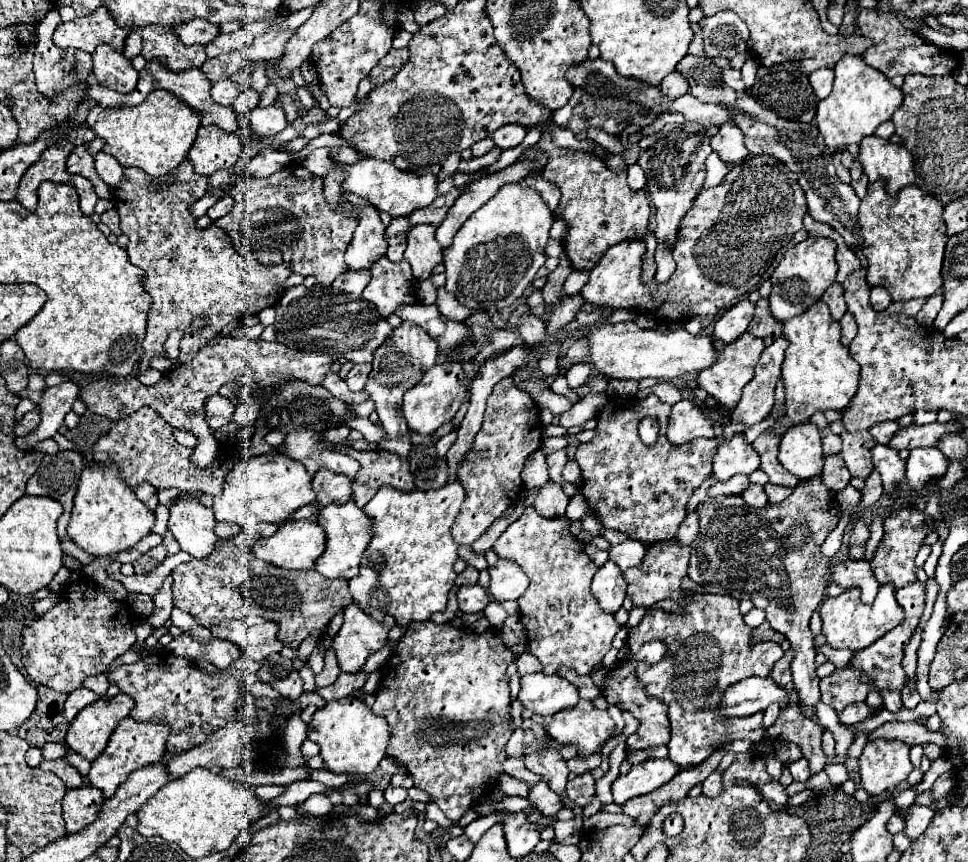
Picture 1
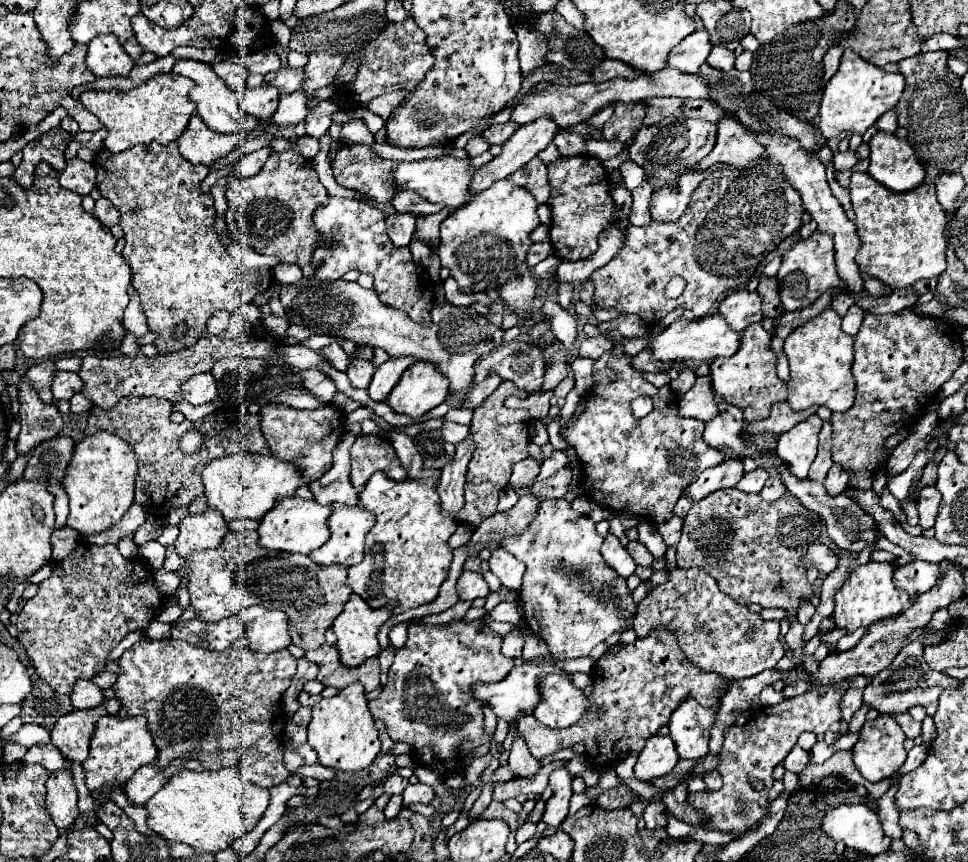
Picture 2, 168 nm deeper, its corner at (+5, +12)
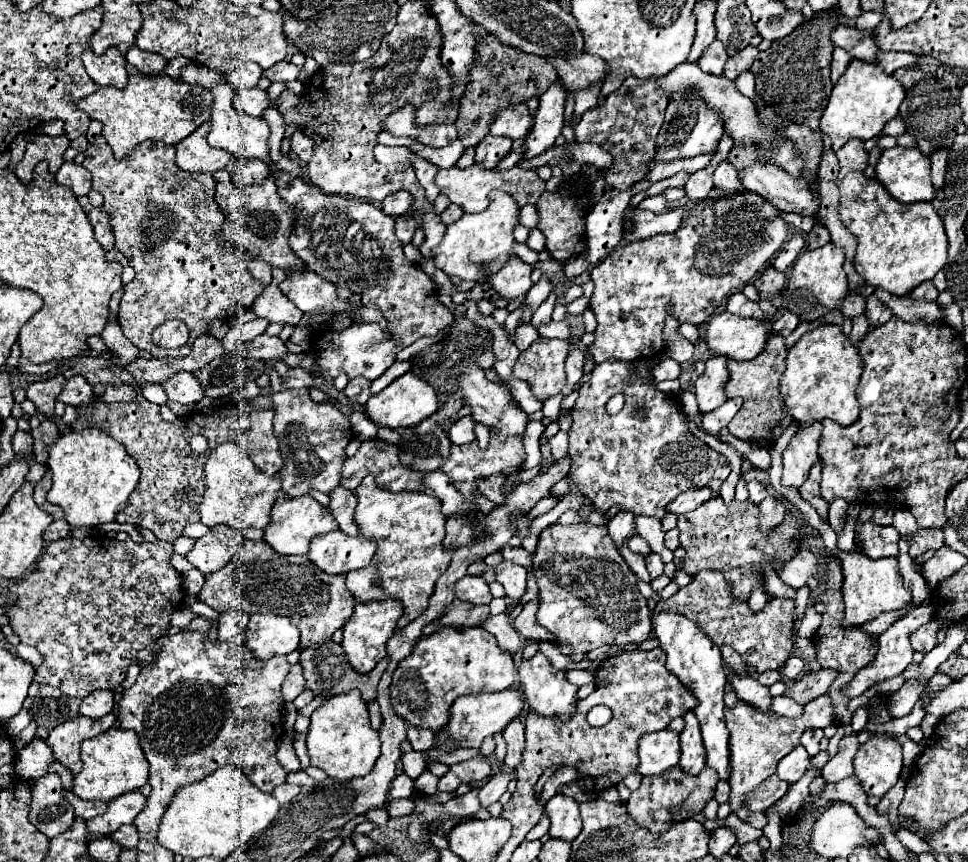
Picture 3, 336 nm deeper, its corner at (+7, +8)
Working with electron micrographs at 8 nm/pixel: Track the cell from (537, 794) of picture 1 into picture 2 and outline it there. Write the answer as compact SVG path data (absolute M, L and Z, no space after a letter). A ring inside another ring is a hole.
M515 731L515 737L513 737L513 749L511 749L511 755L509 755L509 767L519 773L521 777L535 777L535 773L539 771L539 761L529 753L527 749L527 743L523 741L523 737Z

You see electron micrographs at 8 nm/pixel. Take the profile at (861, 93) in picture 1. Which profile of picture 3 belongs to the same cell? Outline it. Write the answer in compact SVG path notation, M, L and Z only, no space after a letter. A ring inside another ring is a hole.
M853 59L831 91L819 129L821 133L831 137L833 151L837 151L845 141L853 137L861 141L877 137L881 135L885 123L897 115L903 99L903 85L893 75L885 75L885 71L879 65L869 65L865 61Z

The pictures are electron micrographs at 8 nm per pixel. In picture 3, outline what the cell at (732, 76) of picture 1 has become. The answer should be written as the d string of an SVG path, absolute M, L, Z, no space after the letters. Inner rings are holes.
M713 41L711 49L707 49L701 57L701 61L697 63L701 67L701 71L707 71L707 73L713 73L713 75L721 75L723 73L723 65L727 61L727 51L725 47L721 45L721 41Z

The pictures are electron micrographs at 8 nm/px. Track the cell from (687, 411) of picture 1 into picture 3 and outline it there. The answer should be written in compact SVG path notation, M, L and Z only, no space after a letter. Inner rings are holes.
M709 357L705 365L705 373L695 381L695 395L701 413L709 413L727 401L723 385L729 379L725 357Z

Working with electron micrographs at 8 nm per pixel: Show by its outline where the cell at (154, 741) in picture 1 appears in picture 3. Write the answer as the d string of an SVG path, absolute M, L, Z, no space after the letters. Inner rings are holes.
M111 727L109 731L85 739L81 743L81 761L83 771L75 775L75 795L81 799L97 799L97 801L113 801L115 797L135 791L143 785L147 785L149 767L143 755L143 749L137 741L137 733L123 731L117 727Z

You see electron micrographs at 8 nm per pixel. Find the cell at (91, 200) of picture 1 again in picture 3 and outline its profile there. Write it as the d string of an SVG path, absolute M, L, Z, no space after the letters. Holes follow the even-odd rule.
M73 161L63 163L63 167L57 171L55 179L59 181L59 185L71 189L77 197L87 195L91 189L91 173Z

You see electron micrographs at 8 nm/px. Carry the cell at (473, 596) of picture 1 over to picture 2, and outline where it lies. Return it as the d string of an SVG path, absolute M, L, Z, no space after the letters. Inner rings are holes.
M463 571L463 575L457 581L457 595L459 599L477 599L477 597L487 597L489 595L489 587L483 579L481 573L473 573L473 571Z

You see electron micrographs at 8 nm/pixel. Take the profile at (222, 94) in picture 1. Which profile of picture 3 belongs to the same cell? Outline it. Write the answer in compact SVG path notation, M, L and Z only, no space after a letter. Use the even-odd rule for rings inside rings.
M245 63L245 65L239 65L239 67L227 71L227 73L223 73L223 71L217 71L217 73L225 81L229 81L235 91L241 91L241 89L247 89L247 87L255 87L257 81L261 79L263 69L257 63Z

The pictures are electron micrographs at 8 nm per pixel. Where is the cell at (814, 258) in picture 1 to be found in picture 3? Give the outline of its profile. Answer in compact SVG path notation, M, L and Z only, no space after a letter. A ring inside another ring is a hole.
M833 243L801 253L791 269L787 287L783 291L783 297L787 299L787 309L799 315L801 321L815 321L823 317L825 313L839 309L843 297L849 293L847 277L843 271L843 261L845 261L845 251Z

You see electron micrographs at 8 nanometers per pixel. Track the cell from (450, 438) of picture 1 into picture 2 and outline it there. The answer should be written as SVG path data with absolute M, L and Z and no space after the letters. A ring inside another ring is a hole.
M447 421L447 423L443 425L443 429L441 429L443 439L445 439L447 443L453 443L453 445L457 445L459 441L463 441L469 433L471 433L471 431L469 431L469 427L467 427L467 425L451 423L451 421Z

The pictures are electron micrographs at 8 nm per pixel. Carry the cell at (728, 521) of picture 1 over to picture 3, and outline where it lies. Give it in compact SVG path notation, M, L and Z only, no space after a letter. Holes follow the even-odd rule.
M713 497L695 511L679 515L679 541L681 549L685 549L681 569L689 575L703 569L717 569L729 583L731 595L739 601L747 601L755 583L761 583L765 587L763 567L771 565L773 569L777 569L777 565L793 559L807 537L803 521L793 511L785 513L781 525L777 525L769 535L761 531L759 519L761 511L755 503L733 499L727 505L721 497Z

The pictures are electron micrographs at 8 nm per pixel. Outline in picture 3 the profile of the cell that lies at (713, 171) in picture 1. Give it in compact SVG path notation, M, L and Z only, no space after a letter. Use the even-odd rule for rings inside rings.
M655 195L655 197L647 197L647 199L643 199L641 203L639 203L639 207L641 209L647 209L647 211L653 211L653 213L665 213L665 211L669 211L669 205L667 205L667 199L665 199L665 195Z

